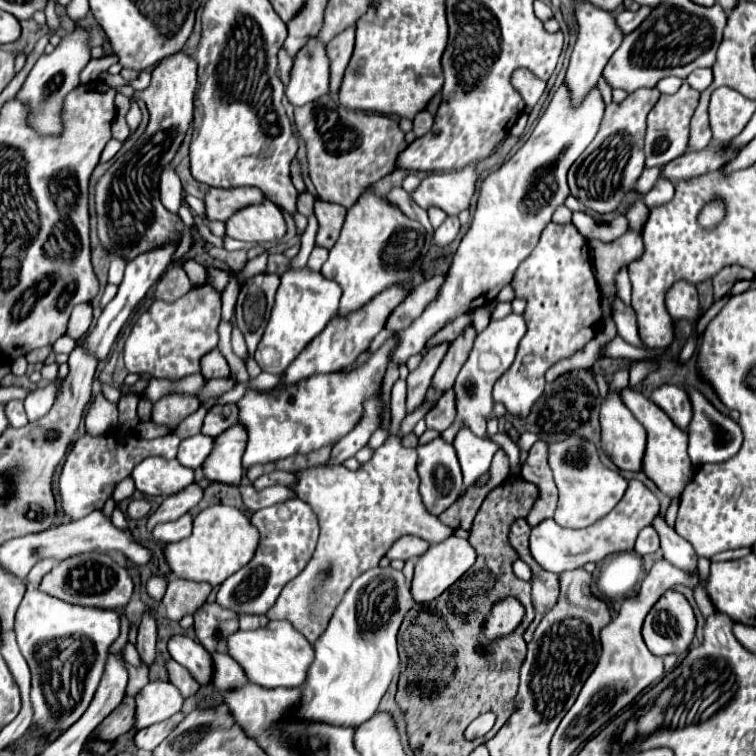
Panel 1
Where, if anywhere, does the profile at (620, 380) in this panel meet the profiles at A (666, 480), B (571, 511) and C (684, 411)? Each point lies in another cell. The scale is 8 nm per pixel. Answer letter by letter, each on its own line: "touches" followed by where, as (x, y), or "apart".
A: touches (638, 421)
B: touches (616, 468)
C: apart

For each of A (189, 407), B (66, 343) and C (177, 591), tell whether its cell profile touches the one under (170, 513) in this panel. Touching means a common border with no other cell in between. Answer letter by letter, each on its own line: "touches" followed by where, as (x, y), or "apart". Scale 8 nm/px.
A: apart
B: apart
C: apart

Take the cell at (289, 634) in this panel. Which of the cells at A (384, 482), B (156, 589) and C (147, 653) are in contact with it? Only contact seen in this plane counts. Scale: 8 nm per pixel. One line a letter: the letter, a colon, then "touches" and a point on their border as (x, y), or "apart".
A: touches (294, 629)
B: apart
C: apart

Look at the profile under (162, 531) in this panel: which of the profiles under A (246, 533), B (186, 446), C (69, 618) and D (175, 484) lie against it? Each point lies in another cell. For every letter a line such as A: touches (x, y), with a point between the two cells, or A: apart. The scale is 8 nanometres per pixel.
A: touches (185, 537)
B: apart
C: apart
D: apart

